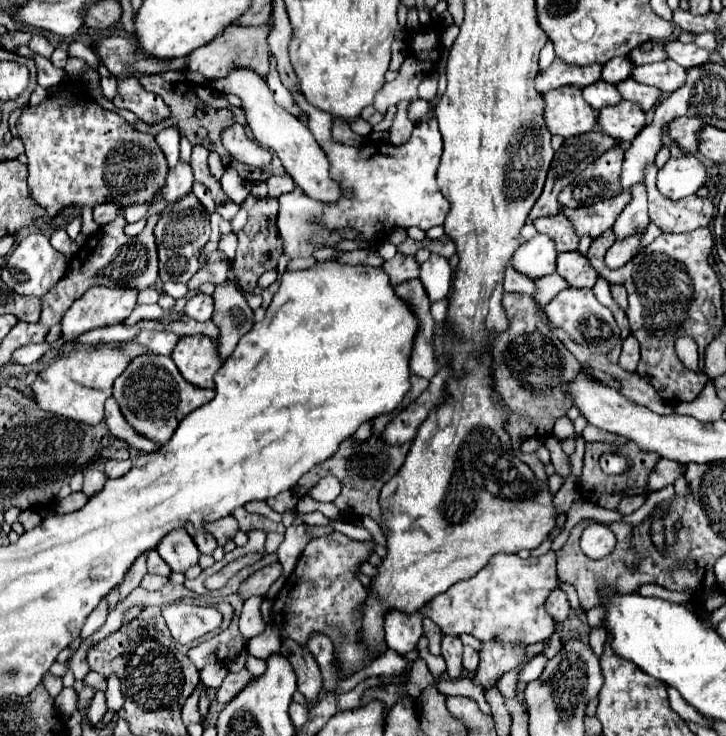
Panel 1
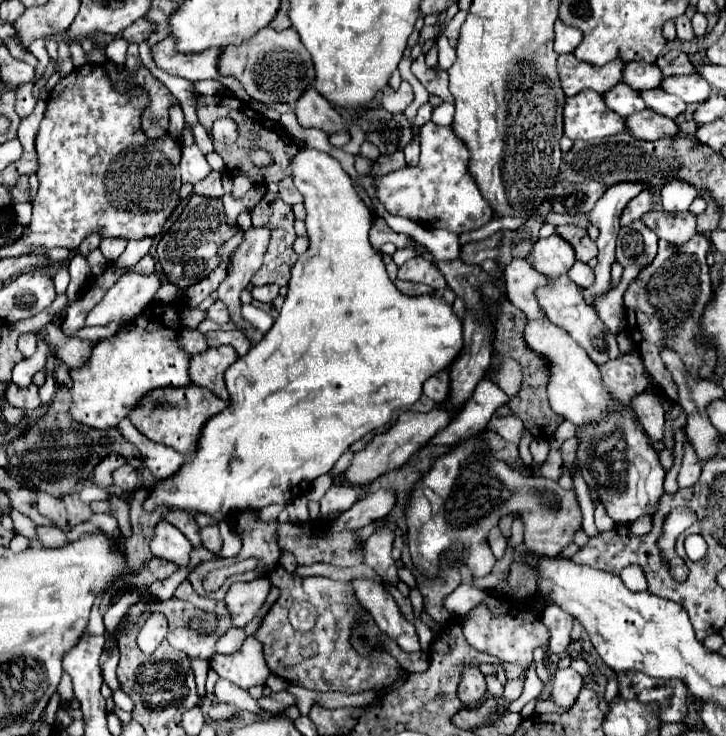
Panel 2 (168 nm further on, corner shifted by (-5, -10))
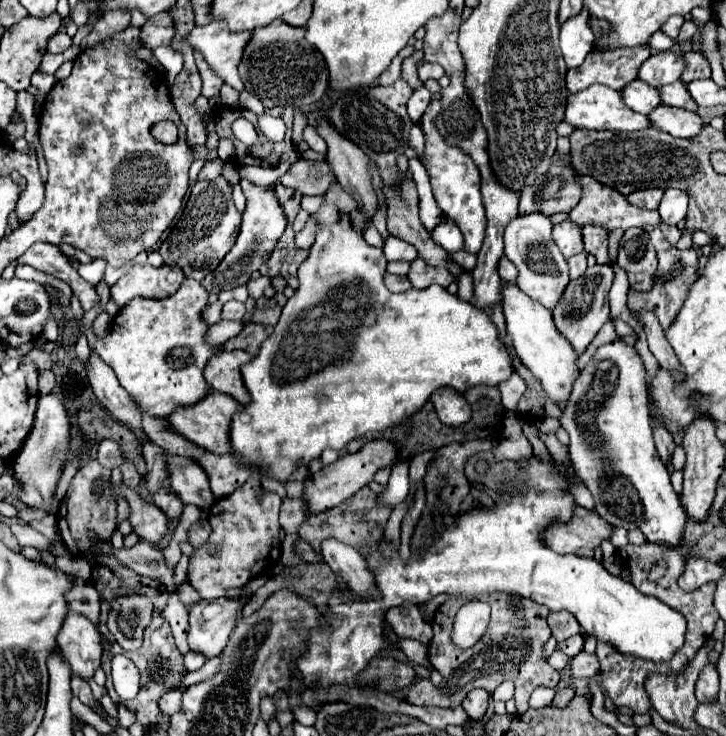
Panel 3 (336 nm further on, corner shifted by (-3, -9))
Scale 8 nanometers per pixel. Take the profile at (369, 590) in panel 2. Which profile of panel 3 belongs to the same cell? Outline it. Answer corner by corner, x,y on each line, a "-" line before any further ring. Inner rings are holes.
329,538
321,544
321,554
325,562
331,566
331,570
349,582
355,594
379,598
379,592
373,586
373,576
367,570
367,562
355,548
335,538

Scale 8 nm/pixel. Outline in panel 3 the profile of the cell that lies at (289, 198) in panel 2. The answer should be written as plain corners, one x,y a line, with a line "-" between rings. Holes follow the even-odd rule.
299,158
293,168
289,168
289,172
283,176
283,184
285,186
293,186
295,190
299,190
301,194
325,194
325,190
333,184
335,174
331,172
327,160
317,160
317,162
309,162
305,158

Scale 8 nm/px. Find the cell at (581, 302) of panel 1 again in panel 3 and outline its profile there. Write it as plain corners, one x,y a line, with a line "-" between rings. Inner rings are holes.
531,212
525,216
513,218
505,228
505,256
517,266
517,286
537,302
541,302
545,308
551,310
555,302
563,296
563,290
569,282
569,268
567,262
557,248
557,244
551,238
551,220
545,214

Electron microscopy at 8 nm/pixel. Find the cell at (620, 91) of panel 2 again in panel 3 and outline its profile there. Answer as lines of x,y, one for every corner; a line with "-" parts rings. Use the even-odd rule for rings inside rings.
633,80
621,92
623,92
625,104
639,114
649,114
653,108
657,108
661,104
659,90
641,80

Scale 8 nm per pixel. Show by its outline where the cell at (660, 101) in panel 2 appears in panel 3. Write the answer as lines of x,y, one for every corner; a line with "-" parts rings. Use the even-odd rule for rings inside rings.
681,80
663,86
659,92
661,92
663,104
667,104
667,106
677,106
677,108
685,108
685,110
697,110
699,108
687,90
687,84

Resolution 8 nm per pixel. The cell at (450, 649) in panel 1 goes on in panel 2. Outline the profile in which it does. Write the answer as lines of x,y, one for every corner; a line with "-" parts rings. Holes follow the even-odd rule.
465,663
461,669
461,681
457,689
457,695
463,701
463,705
475,707
485,697
485,691
487,691
487,685
485,685
483,673
473,663

